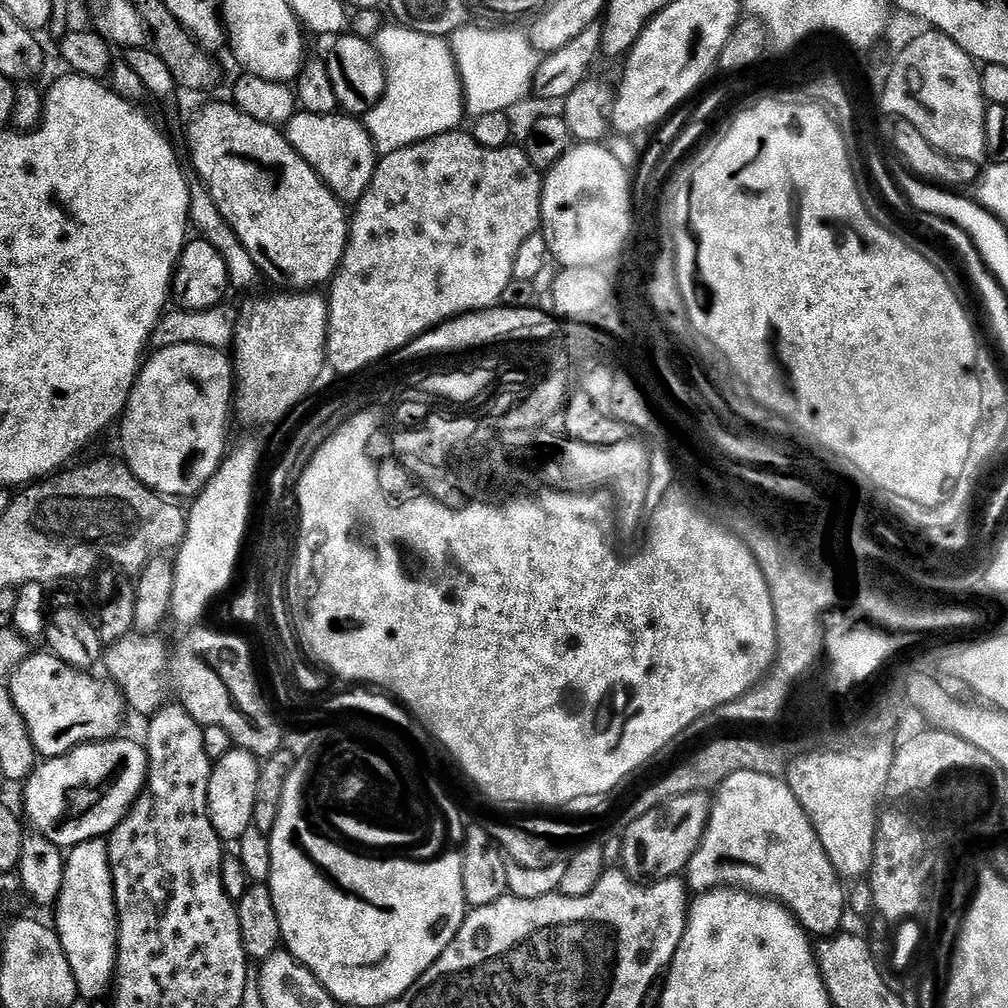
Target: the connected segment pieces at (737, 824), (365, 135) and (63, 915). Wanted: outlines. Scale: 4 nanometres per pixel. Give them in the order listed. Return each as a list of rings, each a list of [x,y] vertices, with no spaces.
[[[736,772],[730,774],[718,785],[712,800],[712,810],[708,814],[708,828],[704,832],[704,837],[698,850],[692,855],[692,861],[688,863],[686,869],[686,884],[693,893],[703,894],[712,891],[713,888],[738,888],[746,892],[755,892],[757,896],[762,896],[770,900],[777,901],[784,905],[793,916],[800,922],[800,927],[805,932],[816,938],[831,938],[841,931],[844,924],[844,914],[846,915],[846,888],[842,883],[842,877],[830,862],[810,818],[802,810],[798,798],[790,790],[790,786],[781,777],[767,776],[762,773]]]
[[[297,111],[288,119],[286,135],[290,146],[320,175],[339,200],[358,202],[376,173],[378,153],[367,127],[347,114],[324,115]]]
[[[107,839],[82,842],[67,853],[64,862],[64,885],[54,911],[56,911],[54,929],[61,940],[62,950],[69,960],[70,968],[73,970],[79,995],[84,1000],[85,998],[96,1000],[107,988],[109,991],[116,970],[116,891],[108,857]]]

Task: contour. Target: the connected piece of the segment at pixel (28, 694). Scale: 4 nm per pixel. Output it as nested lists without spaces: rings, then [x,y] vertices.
[[[48,650],[33,651],[7,681],[8,693],[22,714],[32,744],[41,757],[64,756],[83,744],[110,740],[124,720],[124,693],[107,679],[95,680],[87,671],[72,667]]]

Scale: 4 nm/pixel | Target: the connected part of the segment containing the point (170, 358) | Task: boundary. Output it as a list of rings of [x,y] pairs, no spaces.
[[[179,344],[178,346],[156,348],[147,357],[139,374],[136,375],[136,385],[132,387],[128,405],[124,408],[123,417],[118,424],[118,429],[120,428],[120,440],[124,443],[123,459],[126,461],[128,469],[136,475],[138,480],[141,480],[152,491],[160,493],[161,496],[165,498],[180,498],[176,496],[195,498],[214,479],[217,470],[224,462],[225,455],[230,448],[230,445],[228,445],[228,419],[231,421],[233,416],[234,364],[227,351],[219,348],[211,348],[210,346],[202,346],[201,344]]]

